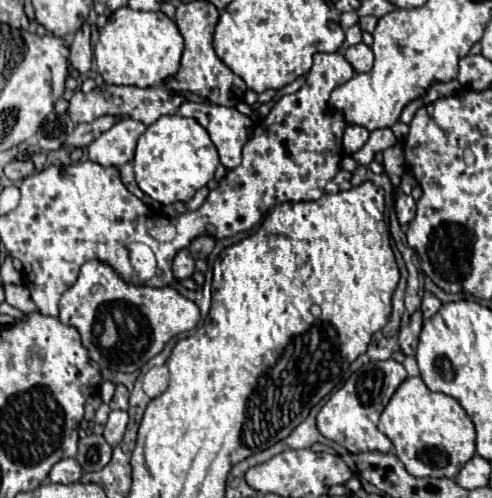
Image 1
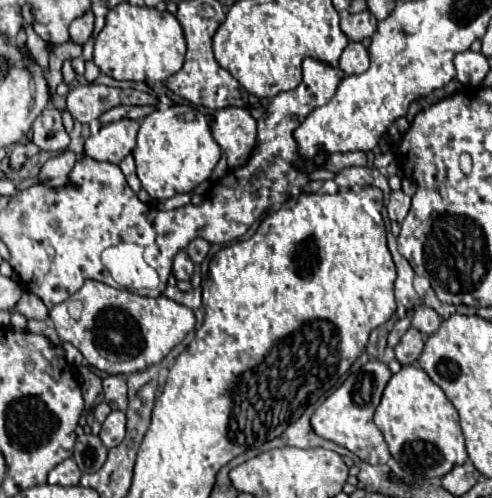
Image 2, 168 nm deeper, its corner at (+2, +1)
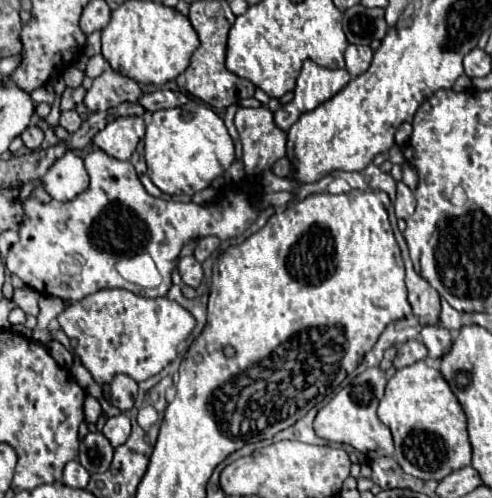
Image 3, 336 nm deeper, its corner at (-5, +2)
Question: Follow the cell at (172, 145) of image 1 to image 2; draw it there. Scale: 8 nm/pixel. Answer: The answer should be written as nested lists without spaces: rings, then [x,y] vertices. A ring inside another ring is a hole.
[[[174,104],[158,108],[142,120],[138,144],[132,154],[142,188],[154,200],[164,200],[176,194],[188,194],[198,184],[208,180],[222,156],[222,150],[212,136],[210,122],[204,112],[190,104]]]

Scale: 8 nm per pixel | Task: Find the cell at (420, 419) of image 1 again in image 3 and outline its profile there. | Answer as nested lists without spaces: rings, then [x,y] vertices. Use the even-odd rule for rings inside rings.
[[[417,361],[399,369],[389,379],[377,413],[381,423],[393,433],[393,457],[407,475],[423,481],[441,481],[449,473],[471,465],[471,443],[467,437],[465,413],[441,371],[431,363]]]

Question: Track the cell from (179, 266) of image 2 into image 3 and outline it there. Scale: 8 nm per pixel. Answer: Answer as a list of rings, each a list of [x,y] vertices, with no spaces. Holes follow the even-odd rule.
[[[193,255],[189,257],[181,257],[179,259],[179,275],[183,279],[185,285],[189,287],[197,287],[203,279],[203,269],[201,269],[201,263],[195,261]]]

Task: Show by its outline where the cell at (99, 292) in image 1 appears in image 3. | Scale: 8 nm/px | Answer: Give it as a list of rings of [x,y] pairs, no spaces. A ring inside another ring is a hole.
[[[99,289],[71,303],[57,321],[63,333],[77,341],[75,355],[99,385],[109,383],[117,373],[125,373],[135,381],[157,375],[175,359],[177,345],[195,327],[195,317],[177,301],[167,297],[147,299],[127,289]]]

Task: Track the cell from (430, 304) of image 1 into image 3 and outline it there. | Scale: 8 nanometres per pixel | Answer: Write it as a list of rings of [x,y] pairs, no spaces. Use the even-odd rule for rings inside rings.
[[[425,325],[421,329],[421,339],[429,349],[429,357],[437,361],[451,347],[451,331],[443,325]]]

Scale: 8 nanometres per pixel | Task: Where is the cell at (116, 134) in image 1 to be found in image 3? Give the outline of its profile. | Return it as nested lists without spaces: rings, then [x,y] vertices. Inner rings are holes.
[[[117,117],[93,137],[93,143],[115,159],[129,159],[143,137],[145,123],[141,117]]]

